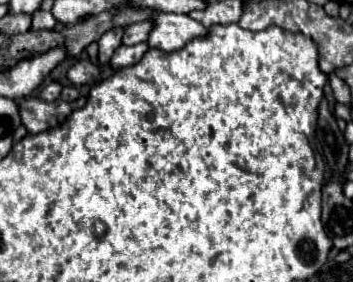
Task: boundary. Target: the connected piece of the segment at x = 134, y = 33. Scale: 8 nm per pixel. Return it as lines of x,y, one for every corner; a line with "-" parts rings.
149,18
145,22
139,22
139,24
131,24
125,28
125,34
123,34
123,44
139,44
139,42
147,42
149,38
149,32
153,30
155,22

